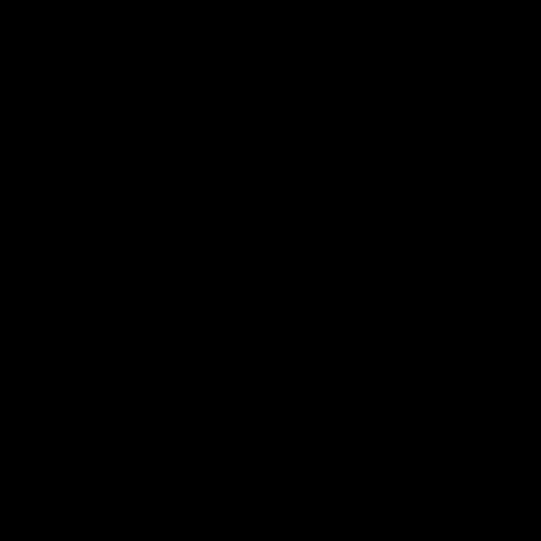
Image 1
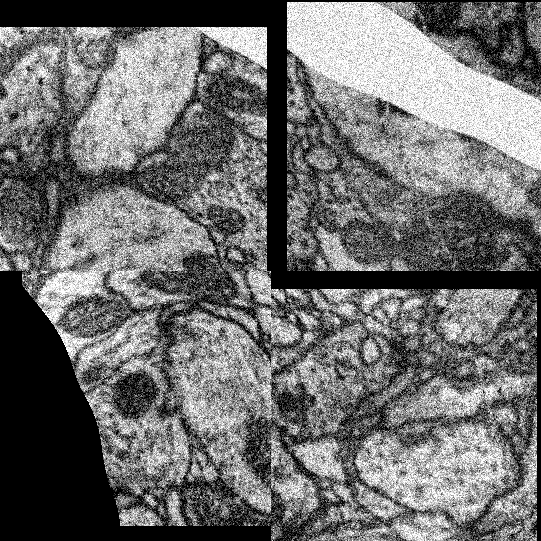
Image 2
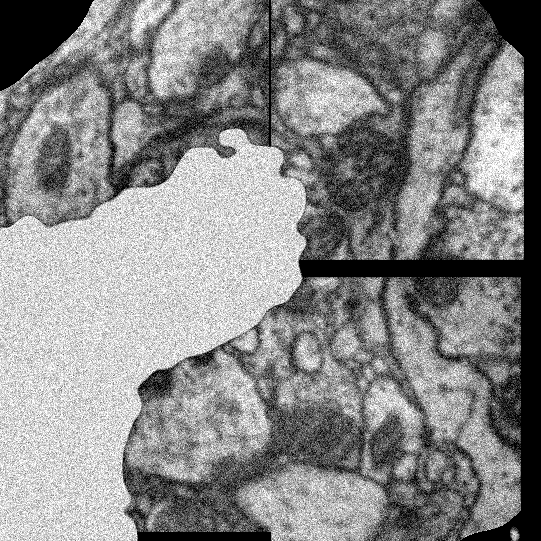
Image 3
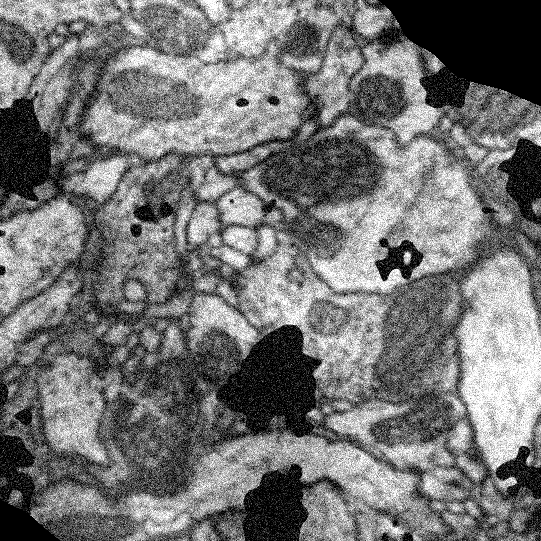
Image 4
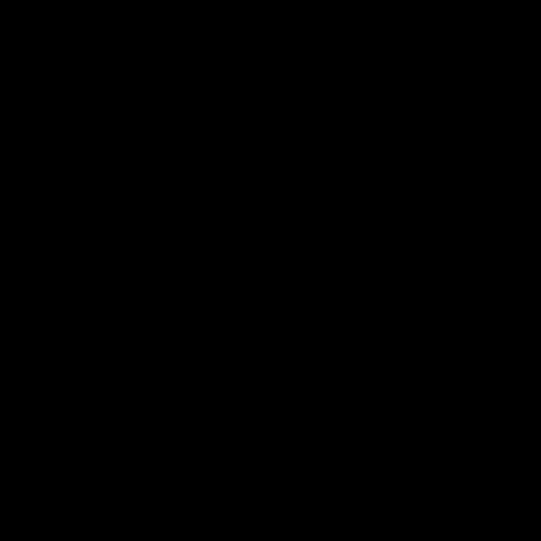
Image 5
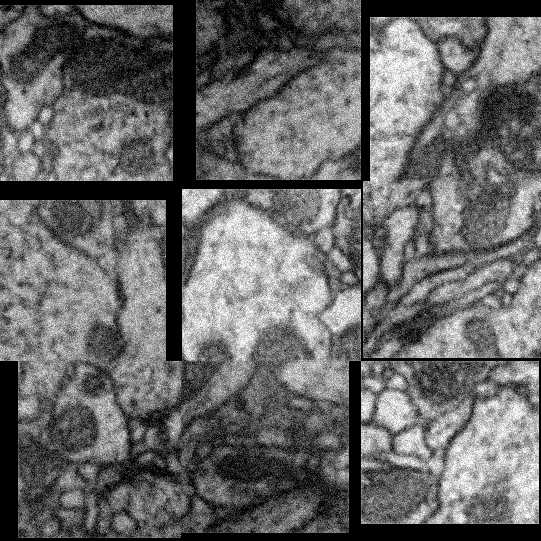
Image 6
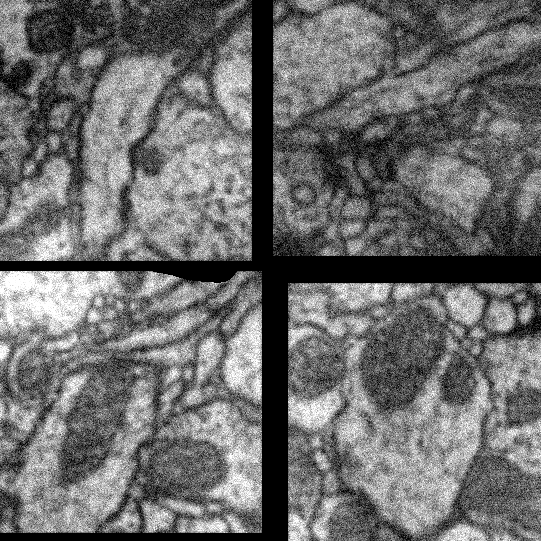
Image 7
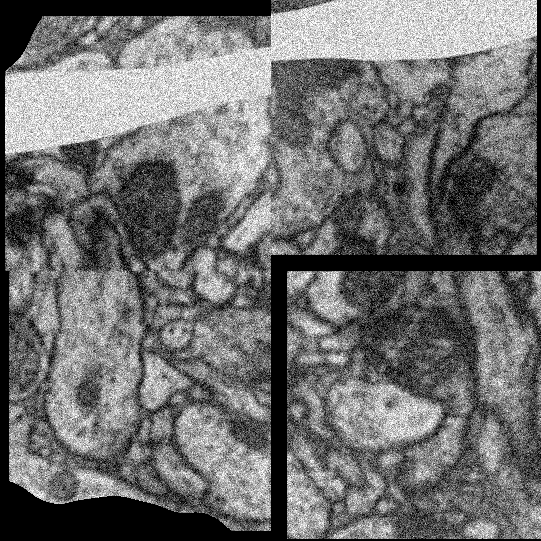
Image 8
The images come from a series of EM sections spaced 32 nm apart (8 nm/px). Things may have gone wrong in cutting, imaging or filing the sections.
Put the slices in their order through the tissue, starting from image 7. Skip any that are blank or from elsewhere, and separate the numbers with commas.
7, 6, 4, 2, 3, 8

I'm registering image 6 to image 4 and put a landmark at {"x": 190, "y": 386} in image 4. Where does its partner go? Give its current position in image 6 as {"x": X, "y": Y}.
{"x": 40, "y": 454}

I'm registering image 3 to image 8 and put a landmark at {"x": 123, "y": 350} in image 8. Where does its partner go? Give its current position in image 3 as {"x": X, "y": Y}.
{"x": 89, "y": 185}

